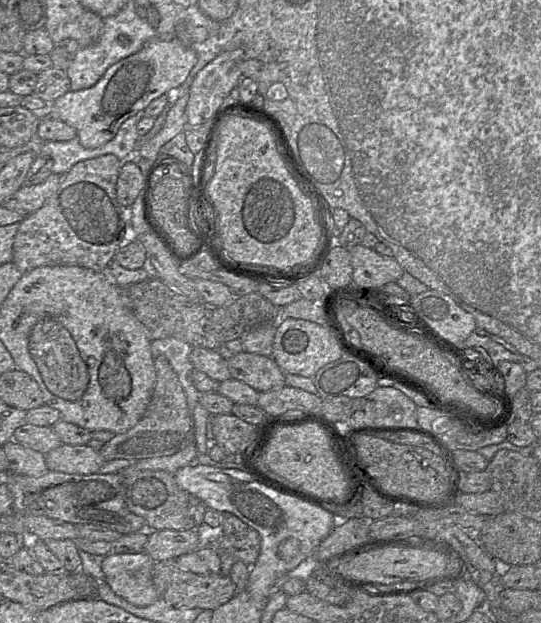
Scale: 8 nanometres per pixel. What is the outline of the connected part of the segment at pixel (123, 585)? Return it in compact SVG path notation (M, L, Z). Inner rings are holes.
M145 552L110 553L102 562L105 581L119 596L135 606L149 606L158 598L153 584L153 559Z

